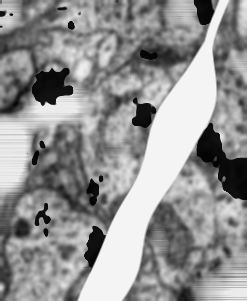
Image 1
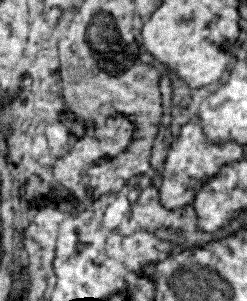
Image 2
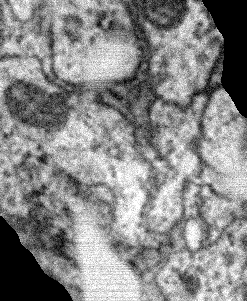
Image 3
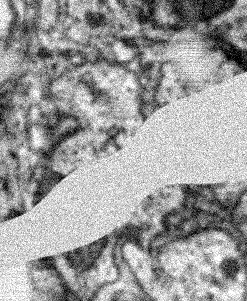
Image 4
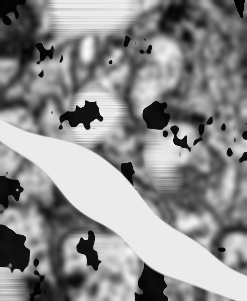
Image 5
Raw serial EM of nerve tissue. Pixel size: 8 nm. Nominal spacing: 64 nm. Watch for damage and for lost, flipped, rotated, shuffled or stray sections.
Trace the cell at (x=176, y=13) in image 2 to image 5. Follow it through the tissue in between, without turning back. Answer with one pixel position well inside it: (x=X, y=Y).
(x=103, y=274)

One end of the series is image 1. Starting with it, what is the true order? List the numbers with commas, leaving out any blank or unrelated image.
1, 2, 3, 4, 5

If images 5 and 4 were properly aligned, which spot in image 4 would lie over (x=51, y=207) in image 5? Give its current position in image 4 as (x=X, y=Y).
(x=222, y=203)

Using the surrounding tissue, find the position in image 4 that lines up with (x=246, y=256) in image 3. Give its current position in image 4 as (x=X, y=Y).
(x=160, y=8)

